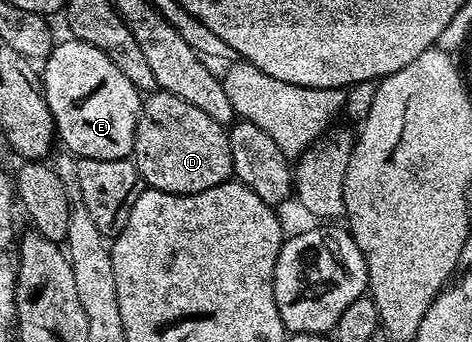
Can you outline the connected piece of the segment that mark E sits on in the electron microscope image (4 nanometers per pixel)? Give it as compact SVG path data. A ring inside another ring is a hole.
M66 40L60 44L52 45L41 66L41 85L43 95L51 109L55 121L55 132L60 143L64 142L66 149L79 158L92 158L93 160L117 160L128 157L135 149L135 129L139 123L141 109L141 92L101 52L101 48L93 48L93 44L85 44L78 40Z

